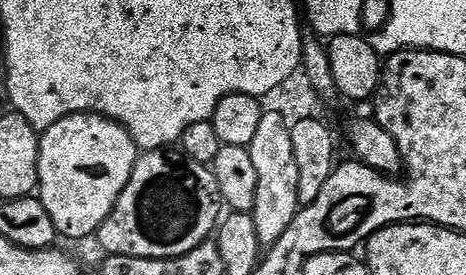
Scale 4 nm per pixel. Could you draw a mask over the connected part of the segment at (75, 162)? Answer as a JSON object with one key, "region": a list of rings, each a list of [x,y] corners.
{"region":[[[83,112],[82,114],[74,114],[62,118],[62,122],[54,122],[54,126],[50,126],[40,136],[40,153],[38,154],[38,199],[42,202],[42,206],[46,206],[50,218],[54,218],[54,226],[57,233],[61,237],[69,236],[72,240],[84,240],[87,236],[95,237],[100,231],[102,222],[106,222],[108,215],[114,210],[114,206],[118,202],[118,198],[122,194],[122,190],[126,186],[126,182],[130,182],[130,174],[134,170],[138,159],[138,149],[136,144],[130,138],[130,134],[120,124],[114,120],[108,120],[104,116],[97,116],[94,112]]]}

